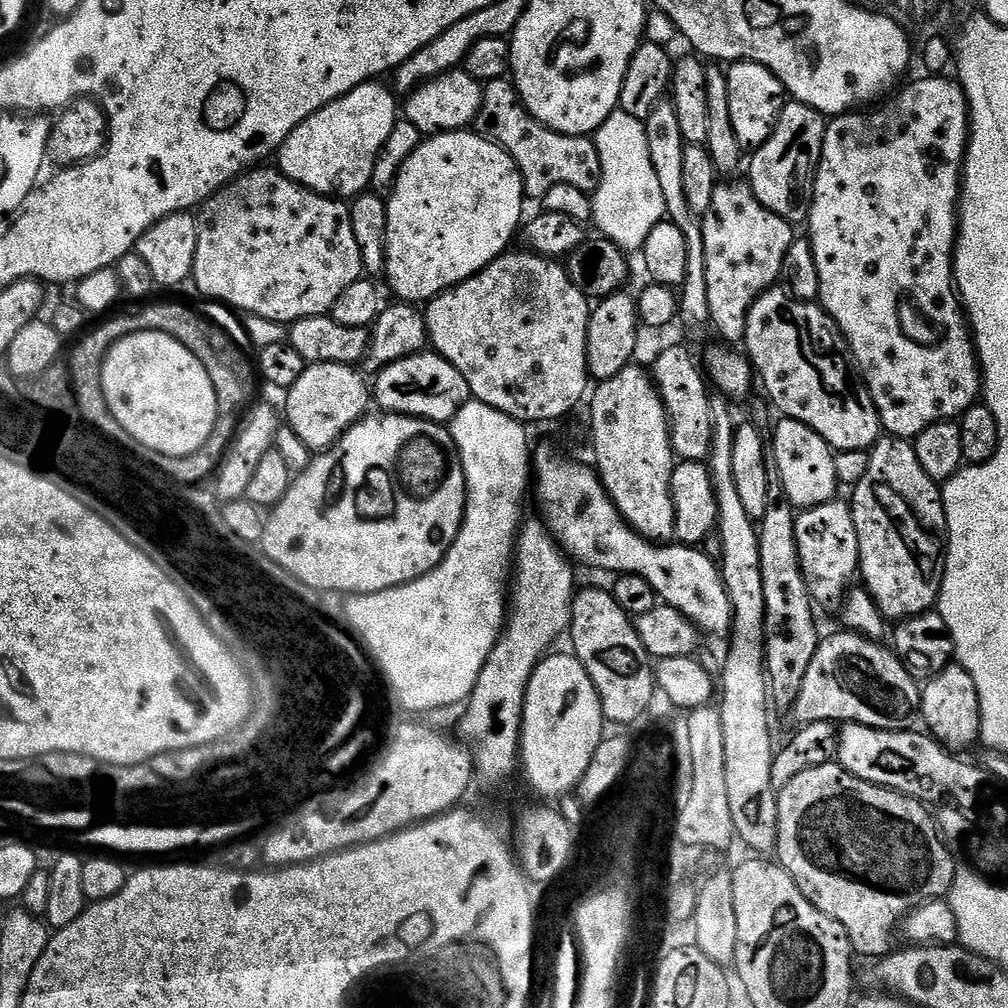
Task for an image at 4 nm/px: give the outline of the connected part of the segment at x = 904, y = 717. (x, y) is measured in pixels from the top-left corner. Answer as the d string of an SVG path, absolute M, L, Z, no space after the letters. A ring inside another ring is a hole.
M839 631L823 637L815 650L792 709L795 723L803 726L810 722L830 721L892 731L909 729L920 709L922 690L919 683L887 645L860 633Z

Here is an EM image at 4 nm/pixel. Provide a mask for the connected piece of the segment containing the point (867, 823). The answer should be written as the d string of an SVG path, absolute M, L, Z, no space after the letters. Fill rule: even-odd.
M833 762L814 766L810 770L802 770L802 774L798 774L798 778L790 778L787 786L779 789L776 801L778 802L778 842L774 853L775 859L781 868L788 871L790 878L794 878L798 890L802 890L802 894L811 904L818 906L818 910L822 910L822 914L826 914L830 918L842 922L842 926L846 926L846 934L852 943L852 951L857 957L887 956L889 952L893 951L895 944L892 943L895 942L896 936L898 940L898 929L901 927L904 917L926 902L947 897L948 891L952 889L952 883L956 876L956 862L952 856L951 847L946 843L945 837L938 827L937 817L933 813L931 816L928 813L931 811L919 800L904 796L901 792L866 782L840 767L839 763Z

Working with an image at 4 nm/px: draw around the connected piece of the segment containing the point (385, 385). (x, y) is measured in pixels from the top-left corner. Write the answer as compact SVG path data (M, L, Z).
M425 350L418 356L402 358L386 366L375 377L374 404L381 413L393 416L417 416L447 425L454 414L470 399L466 378L453 364L437 356L435 351Z

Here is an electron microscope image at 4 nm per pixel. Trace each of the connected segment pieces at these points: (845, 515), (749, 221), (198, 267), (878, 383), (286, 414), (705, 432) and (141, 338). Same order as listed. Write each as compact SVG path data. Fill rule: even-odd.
M837 498L822 506L803 509L796 517L796 541L802 574L813 605L817 609L839 609L853 583L851 580L857 579L860 567L858 530L854 530L851 503Z
M732 182L717 183L712 199L713 209L728 208L728 236L732 239L728 244L728 269L723 272L716 266L709 267L708 297L710 298L710 314L712 315L711 327L714 326L720 331L720 336L724 339L721 341L736 346L740 339L745 339L748 336L748 312L752 308L753 302L780 280L782 258L786 258L786 250L790 250L794 233L792 233L793 225L789 221L783 220L781 216L770 210L766 210L766 206L762 206L762 202L756 200L755 194L752 193L751 184L747 182L728 183Z
M256 166L237 176L231 184L225 184L199 209L196 216L198 254L194 254L194 270L192 271L194 285L196 284L197 290L202 295L209 296L212 300L221 300L222 303L237 308L240 314L257 316L275 324L290 326L294 321L302 318L329 315L334 302L338 302L338 294L342 294L342 290L346 290L346 286L350 286L355 280L361 279L364 272L362 254L358 250L358 242L354 239L354 226L350 222L351 207L339 198L323 196L317 192L311 192L309 188L303 188L302 185L296 184L275 167L272 167L273 169L264 167L268 166Z
M932 74L927 77L929 80L916 80L909 88L904 88L900 93L897 94L896 100L889 102L885 108L880 108L877 112L872 112L867 116L867 111L864 110L853 110L845 115L837 116L827 121L824 129L824 141L822 142L822 158L820 159L820 165L816 171L816 181L814 182L814 194L812 195L812 208L808 212L808 218L806 221L806 238L811 242L812 249L814 250L814 263L818 266L818 286L820 287L820 298L819 305L827 312L828 316L834 323L840 327L840 333L843 334L844 339L848 341L848 350L851 359L854 361L855 367L858 369L859 375L862 377L864 385L868 388L870 398L874 402L874 406L878 410L880 415L880 426L881 429L889 436L902 436L905 438L915 438L922 434L922 430L926 430L932 424L937 424L943 420L955 421L957 418L963 416L967 408L971 408L973 404L977 403L978 397L982 392L982 377L980 374L980 366L976 359L976 349L972 342L970 335L970 329L966 323L966 313L960 303L959 295L954 287L954 277L952 275L952 257L956 250L956 233L958 231L958 205L960 203L960 186L962 183L962 165L964 162L964 150L968 146L968 134L970 131L970 117L968 115L968 97L965 96L963 88L960 87L959 83L955 79L952 80L940 80L939 75ZM915 300L929 300L930 303L936 304L936 308L932 304L920 304L917 306L917 312L922 316L930 316L926 322L932 326L936 322L936 332L941 336L941 340L936 340L933 344L919 344L916 340L911 340L910 337L904 333L904 326L902 324L902 314L906 308L910 307Z
M309 364L302 378L298 378L298 382L287 389L284 408L282 404L283 419L287 427L292 428L302 442L306 442L308 448L331 448L369 411L370 388L364 385L365 377L356 371L355 367L346 364Z
M664 348L650 367L650 375L668 412L668 428L672 431L672 450L680 460L707 461L712 441L712 401L705 373L692 361L684 348Z
M139 332L116 341L106 355L102 366L102 391L104 401L112 416L142 446L150 451L167 456L189 456L210 438L218 418L218 398L214 394L214 382L206 374L206 366L182 346L170 334L161 332Z

